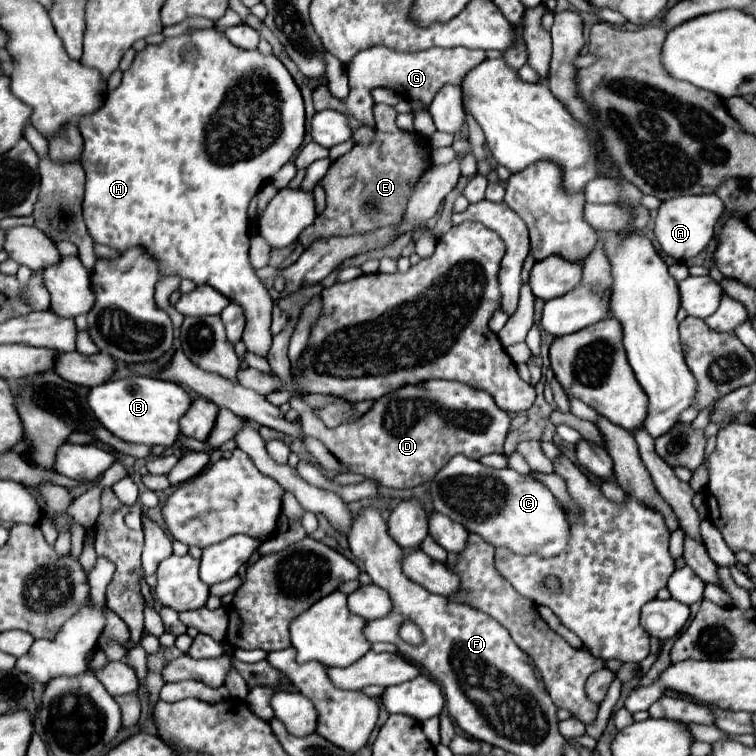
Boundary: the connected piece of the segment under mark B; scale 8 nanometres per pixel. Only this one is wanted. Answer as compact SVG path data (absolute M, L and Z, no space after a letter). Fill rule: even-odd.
M128 376L122 380L110 380L94 386L88 392L88 406L100 424L114 436L134 444L162 444L172 446L180 434L178 420L190 408L192 400L184 388L176 382L150 378L150 376Z

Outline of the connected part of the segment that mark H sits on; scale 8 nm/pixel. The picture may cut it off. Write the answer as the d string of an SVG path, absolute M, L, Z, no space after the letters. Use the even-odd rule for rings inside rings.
M196 30L178 38L166 38L158 46L146 46L142 52L136 54L132 66L124 72L122 84L110 92L102 104L102 108L96 114L88 114L78 122L78 128L84 138L84 150L82 150L82 166L86 172L86 192L84 192L84 220L88 234L96 244L106 244L114 248L116 252L126 252L132 246L140 246L146 250L146 254L158 264L160 276L168 276L172 270L172 276L190 278L196 284L208 284L222 292L228 300L240 304L246 310L246 328L242 334L242 340L250 352L256 352L260 356L268 356L272 334L270 334L270 320L272 320L272 298L268 290L262 286L258 276L254 274L254 268L248 262L248 204L256 196L256 192L274 176L290 158L296 154L296 150L302 146L304 132L306 132L306 116L304 116L304 102L302 94L290 76L290 72L284 68L284 64L276 56L264 56L258 50L242 50L236 48L224 34L218 34L212 30Z

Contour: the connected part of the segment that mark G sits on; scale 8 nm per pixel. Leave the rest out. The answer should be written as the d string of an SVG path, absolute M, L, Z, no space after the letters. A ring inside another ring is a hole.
M368 48L352 58L352 62L346 66L346 74L350 80L350 94L344 100L348 114L356 116L364 126L374 128L372 124L372 90L374 88L390 88L396 94L400 94L406 100L414 100L422 104L424 108L430 106L436 92L446 84L460 84L464 76L476 68L486 54L480 50L468 50L468 48L448 48L448 50L424 50L416 54L404 54L394 52L388 48Z

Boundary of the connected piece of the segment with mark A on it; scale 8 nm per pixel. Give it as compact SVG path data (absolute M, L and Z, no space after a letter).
M716 194L680 196L680 198L672 198L672 200L662 202L658 208L658 214L654 218L654 234L660 242L662 252L676 258L676 260L694 258L714 238L714 230L716 230L716 224L722 214L724 214L724 204Z

